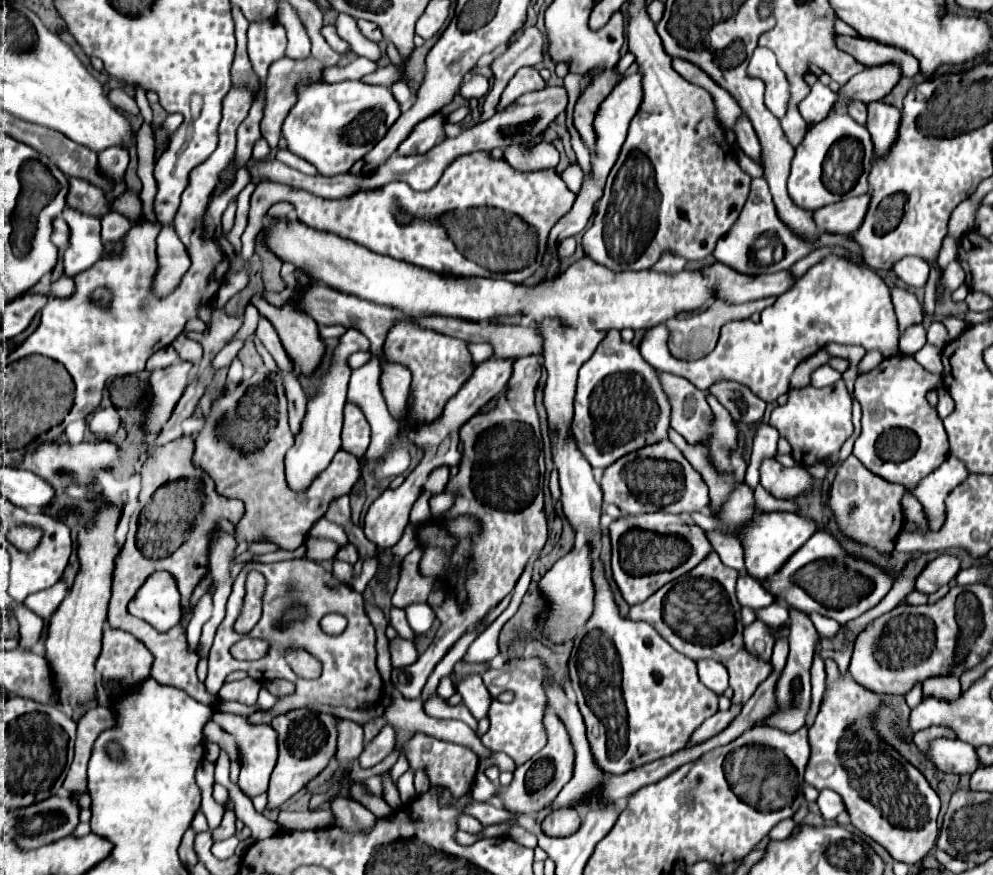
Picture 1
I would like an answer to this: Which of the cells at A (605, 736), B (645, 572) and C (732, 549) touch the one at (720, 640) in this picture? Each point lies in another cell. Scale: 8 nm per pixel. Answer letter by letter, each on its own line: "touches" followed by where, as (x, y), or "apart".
A: touches (663, 638)
B: touches (671, 580)
C: touches (723, 562)

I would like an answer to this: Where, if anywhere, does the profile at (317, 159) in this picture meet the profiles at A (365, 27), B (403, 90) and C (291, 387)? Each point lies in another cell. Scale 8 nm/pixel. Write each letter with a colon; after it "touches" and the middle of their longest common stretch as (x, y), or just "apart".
A: apart
B: touches (395, 97)
C: apart

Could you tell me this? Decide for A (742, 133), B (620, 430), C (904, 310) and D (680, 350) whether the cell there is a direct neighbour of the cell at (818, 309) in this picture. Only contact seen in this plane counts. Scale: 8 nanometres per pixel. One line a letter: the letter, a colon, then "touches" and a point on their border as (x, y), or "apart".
A: apart
B: touches (646, 361)
C: touches (894, 311)
D: touches (706, 353)

